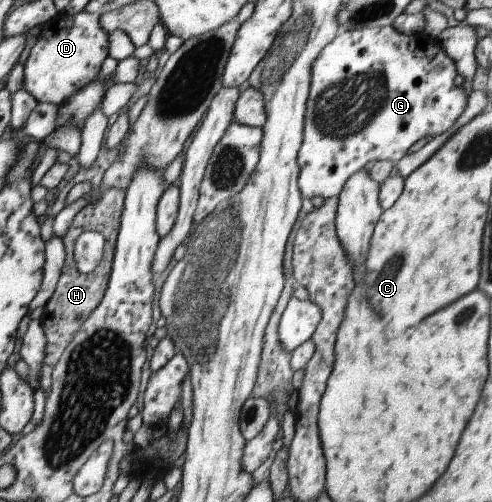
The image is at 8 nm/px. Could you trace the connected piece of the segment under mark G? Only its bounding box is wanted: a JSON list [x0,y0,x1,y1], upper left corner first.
[296,25,468,199]

